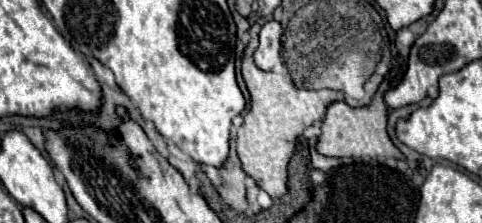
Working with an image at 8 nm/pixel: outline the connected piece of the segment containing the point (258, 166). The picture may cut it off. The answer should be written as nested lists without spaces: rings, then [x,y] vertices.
[[[254,25],[250,29],[250,43],[242,59],[242,79],[252,99],[250,99],[250,109],[244,115],[244,123],[238,129],[236,151],[246,175],[250,175],[256,181],[256,185],[276,201],[286,193],[286,167],[294,153],[298,135],[306,127],[322,121],[326,107],[332,101],[344,101],[346,95],[342,91],[332,91],[332,89],[320,89],[320,91],[298,89],[290,75],[266,73],[258,69],[252,61],[252,53],[258,45],[258,27],[260,25]]]

